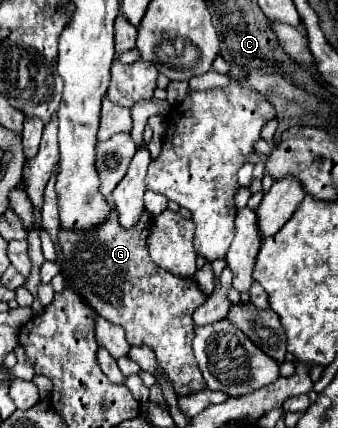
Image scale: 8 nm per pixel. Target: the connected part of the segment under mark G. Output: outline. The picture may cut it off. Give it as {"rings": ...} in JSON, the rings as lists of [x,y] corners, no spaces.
{"rings":[[[116,209],[110,211],[104,223],[92,229],[72,231],[58,227],[58,247],[64,259],[56,259],[56,265],[62,275],[68,273],[76,283],[76,291],[98,315],[126,331],[130,345],[148,345],[154,351],[162,377],[172,383],[178,397],[184,397],[206,389],[192,351],[192,313],[206,301],[206,295],[192,277],[180,277],[154,265],[148,255],[150,227],[152,215],[144,211],[134,227],[122,229]]]}

